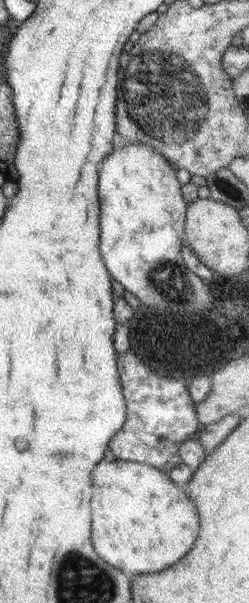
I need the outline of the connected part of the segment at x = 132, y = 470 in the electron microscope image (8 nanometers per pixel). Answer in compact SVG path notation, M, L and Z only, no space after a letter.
M102 459L98 466L94 467L92 471L92 544L96 548L96 552L102 556L102 560L106 560L110 566L114 568L120 568L122 572L126 572L128 577L132 577L132 574L150 574L150 572L160 572L160 570L166 570L170 568L172 564L176 564L182 556L188 554L188 550L194 546L194 540L197 539L201 524L200 517L198 516L198 509L194 504L194 501L190 496L186 494L183 487L178 486L165 472L162 472L159 468L154 468L149 464L128 462L125 460L116 459L113 462L107 459Z

